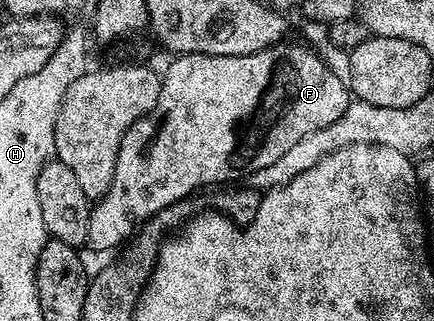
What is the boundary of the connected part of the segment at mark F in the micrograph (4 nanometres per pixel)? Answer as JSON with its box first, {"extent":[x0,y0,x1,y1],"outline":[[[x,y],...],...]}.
{"extent":[87,41,349,251],"outline":[[[284,41],[274,43],[272,47],[261,49],[257,53],[249,53],[241,57],[232,55],[180,55],[172,58],[171,64],[164,70],[161,75],[159,85],[159,96],[153,108],[148,115],[142,115],[135,120],[127,132],[121,136],[121,145],[117,153],[113,177],[109,189],[103,194],[102,199],[98,200],[92,206],[91,216],[87,222],[87,242],[88,248],[92,247],[95,251],[111,251],[114,247],[119,247],[135,231],[135,223],[131,219],[147,219],[150,215],[155,215],[158,211],[163,211],[166,207],[174,205],[178,199],[186,197],[190,191],[195,191],[198,187],[210,188],[212,185],[227,185],[232,181],[242,180],[244,177],[251,176],[255,170],[263,169],[265,166],[273,165],[279,157],[285,155],[290,148],[305,133],[319,130],[322,127],[329,126],[330,123],[336,122],[339,115],[346,109],[349,102],[349,87],[342,78],[339,79],[323,64],[323,59],[319,55],[314,55],[307,47],[302,47],[299,43]]]}

